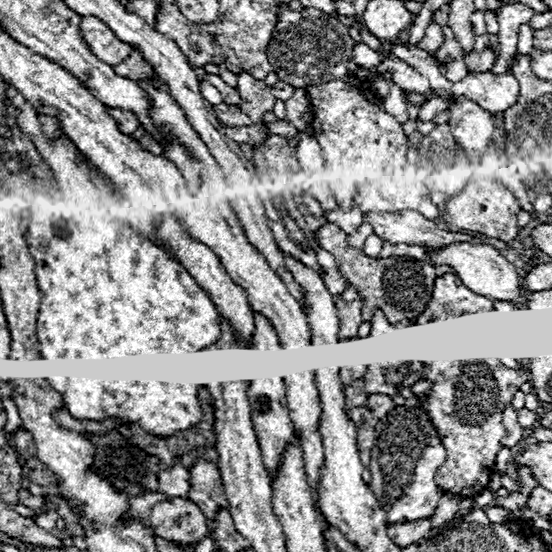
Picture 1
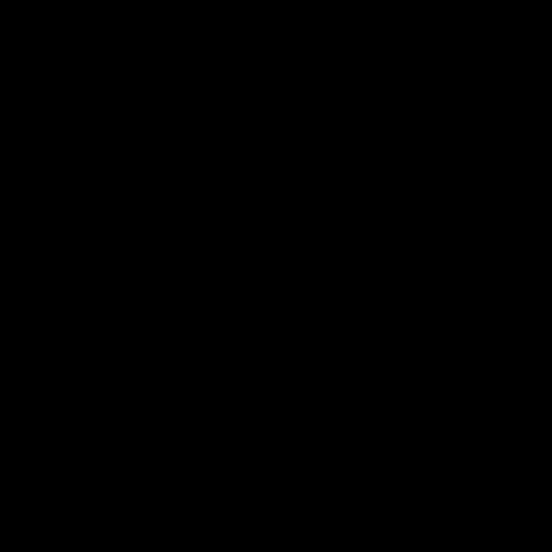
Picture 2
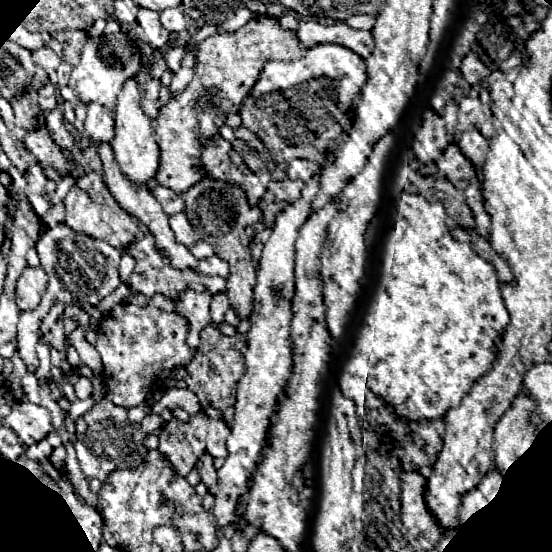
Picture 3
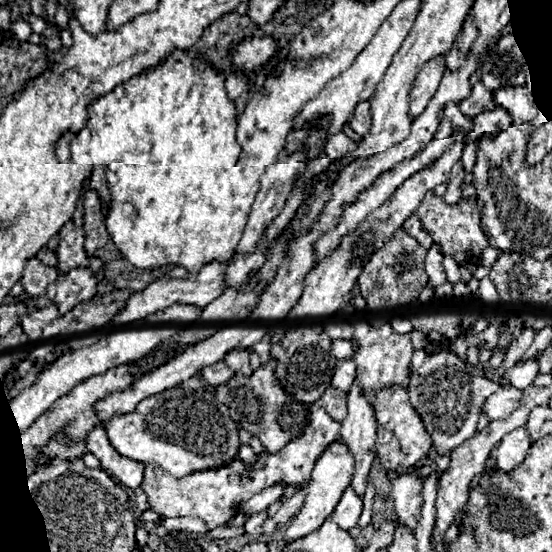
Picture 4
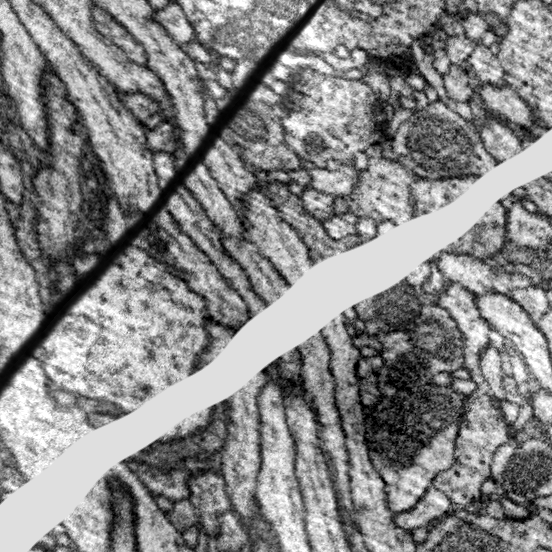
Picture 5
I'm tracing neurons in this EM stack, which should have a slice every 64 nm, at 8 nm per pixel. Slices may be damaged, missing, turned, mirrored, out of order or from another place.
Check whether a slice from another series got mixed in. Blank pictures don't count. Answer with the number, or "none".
none

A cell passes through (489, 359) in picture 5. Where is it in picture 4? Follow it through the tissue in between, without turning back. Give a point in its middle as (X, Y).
(261, 502)

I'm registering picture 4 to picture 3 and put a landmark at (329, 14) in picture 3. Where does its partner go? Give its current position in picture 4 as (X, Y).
(104, 481)

